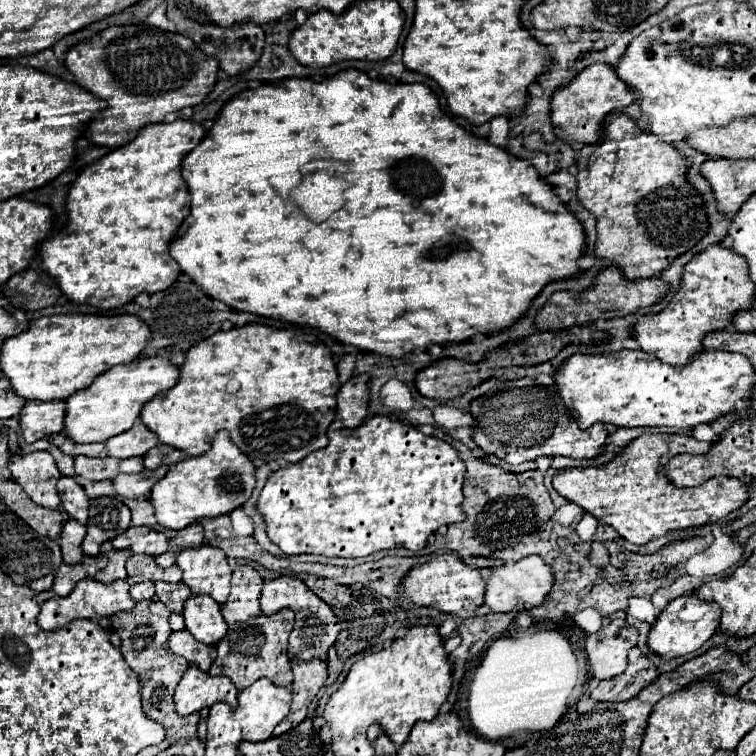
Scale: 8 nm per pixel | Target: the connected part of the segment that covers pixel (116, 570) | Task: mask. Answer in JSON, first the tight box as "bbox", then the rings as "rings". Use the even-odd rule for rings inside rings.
{"bbox":[94,552,128,584],"rings":[[[118,552],[118,554],[114,554],[114,556],[110,558],[108,566],[106,566],[104,570],[100,570],[94,578],[100,580],[100,582],[104,582],[104,584],[110,584],[110,582],[116,582],[116,580],[126,580],[126,578],[128,578],[126,568],[124,568],[126,558],[128,558],[128,552]]]}

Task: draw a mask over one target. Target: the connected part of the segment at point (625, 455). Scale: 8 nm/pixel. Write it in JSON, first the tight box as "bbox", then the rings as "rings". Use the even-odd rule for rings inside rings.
{"bbox":[552,434,748,544],"rings":[[[642,434],[636,440],[632,440],[616,458],[612,458],[608,464],[604,466],[632,466],[632,448],[636,448],[636,470],[616,470],[616,468],[602,468],[602,470],[594,470],[594,466],[588,468],[566,468],[560,470],[558,474],[554,474],[552,484],[556,488],[556,492],[560,496],[564,496],[566,500],[578,504],[584,512],[596,516],[602,524],[612,526],[624,540],[632,542],[632,544],[646,544],[652,538],[658,536],[666,536],[670,530],[682,530],[682,528],[694,528],[694,526],[702,526],[708,522],[716,522],[722,520],[728,512],[740,508],[748,498],[746,498],[746,482],[738,480],[738,478],[728,478],[728,476],[716,476],[706,480],[700,486],[694,488],[676,488],[670,482],[666,482],[662,470],[664,464],[676,456],[676,454],[704,454],[708,452],[708,442],[700,442],[692,436],[682,436],[682,434]]]}

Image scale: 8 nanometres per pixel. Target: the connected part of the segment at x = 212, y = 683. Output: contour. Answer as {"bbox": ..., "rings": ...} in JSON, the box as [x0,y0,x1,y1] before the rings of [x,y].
{"bbox":[174,666,238,716],"rings":[[[190,666],[174,692],[174,706],[180,716],[188,716],[212,706],[214,702],[226,702],[230,708],[236,708],[236,696],[238,690],[226,676],[212,678],[200,668]]]}

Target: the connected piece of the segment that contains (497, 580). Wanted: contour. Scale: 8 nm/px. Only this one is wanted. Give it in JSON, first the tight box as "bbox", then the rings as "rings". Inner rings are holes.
{"bbox":[484,556,552,612],"rings":[[[526,556],[514,564],[490,568],[490,574],[486,578],[484,606],[488,606],[492,612],[510,612],[520,604],[538,606],[544,602],[550,588],[552,588],[552,570],[538,556]]]}

